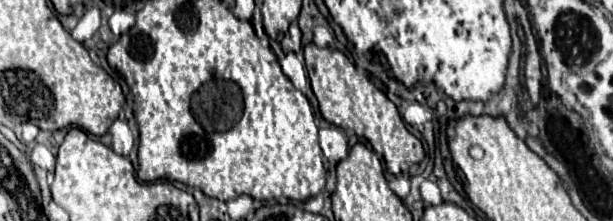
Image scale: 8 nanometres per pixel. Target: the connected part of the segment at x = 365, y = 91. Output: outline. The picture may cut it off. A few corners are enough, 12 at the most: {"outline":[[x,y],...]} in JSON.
{"outline":[[338,49],[303,52],[320,113],[402,175],[424,159],[396,105]]}

